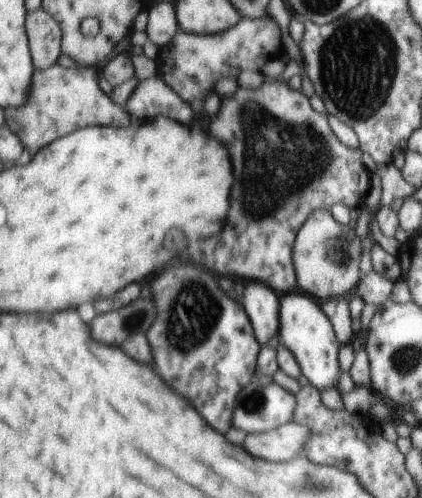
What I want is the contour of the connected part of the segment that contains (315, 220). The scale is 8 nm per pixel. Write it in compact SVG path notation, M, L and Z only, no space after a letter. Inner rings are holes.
M315 209L300 228L292 247L296 280L303 292L309 293L323 303L332 298L343 298L360 283L359 259L361 259L361 239L355 239L351 227L339 225L329 209Z

